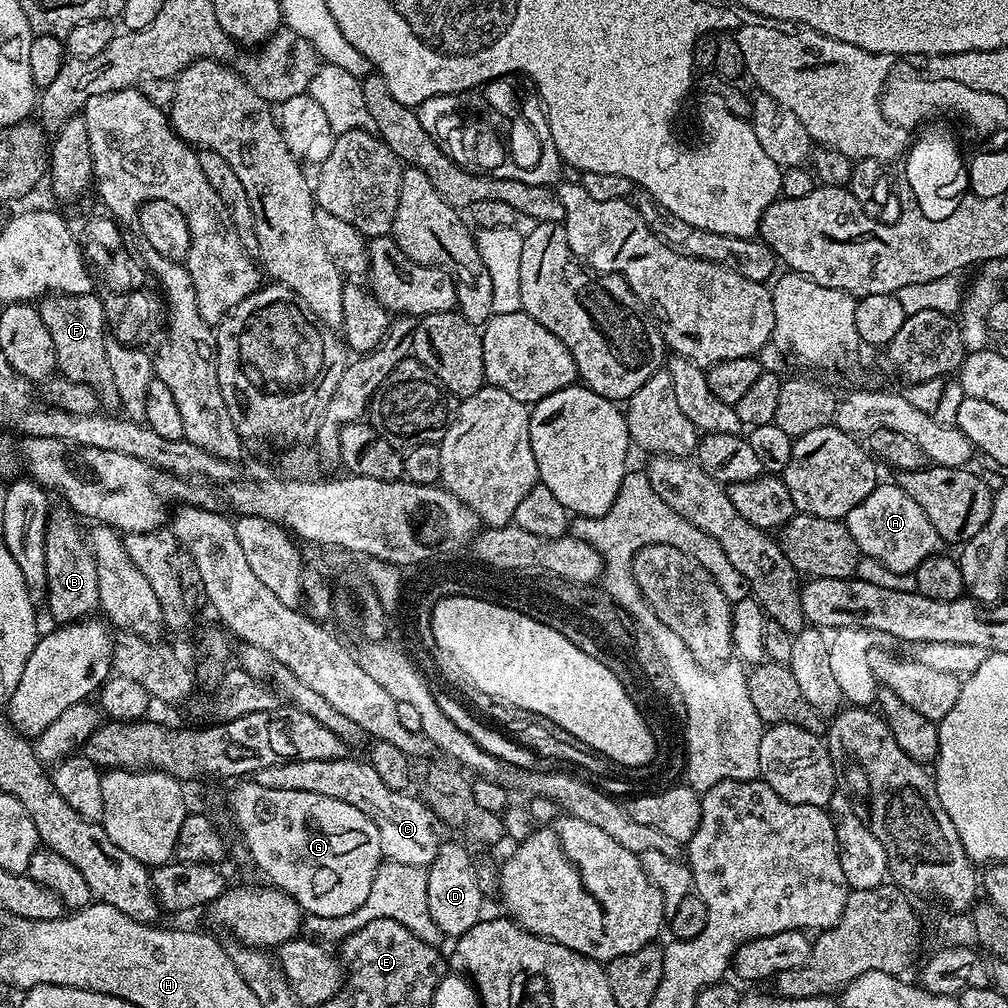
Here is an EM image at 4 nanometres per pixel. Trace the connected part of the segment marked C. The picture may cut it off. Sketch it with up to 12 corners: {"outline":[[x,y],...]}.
{"outline":[[363,759],[287,760],[270,790],[326,794],[378,826],[388,860],[427,869],[442,843],[423,800]]}

